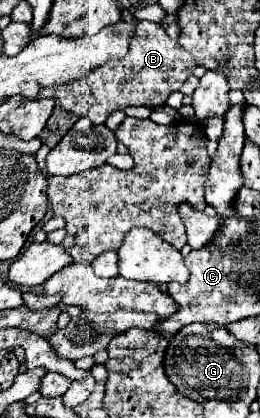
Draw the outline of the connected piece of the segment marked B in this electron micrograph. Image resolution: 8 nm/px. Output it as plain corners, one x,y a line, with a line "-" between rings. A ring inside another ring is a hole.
138,21
134,39
130,43
130,53
122,61
108,61
102,67
90,71
90,75
76,79
74,83
64,83
58,87
46,87
38,93
38,99
52,97
62,103
66,111
74,115
88,117
94,125
104,125
106,117
114,111
144,105
144,107
158,107
164,105
172,91
178,91
182,83
192,75
196,63
188,51
184,51
174,39
170,39
160,23
152,21
-
130,63
130,69
126,69

